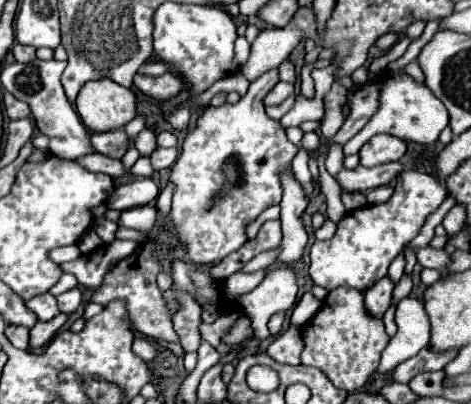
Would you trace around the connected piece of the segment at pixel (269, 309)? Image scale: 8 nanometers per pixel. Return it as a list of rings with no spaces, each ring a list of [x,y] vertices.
[[[283,265],[271,271],[253,291],[233,301],[237,311],[247,313],[255,337],[267,339],[267,321],[277,311],[287,311],[297,297],[297,279],[291,265]]]

